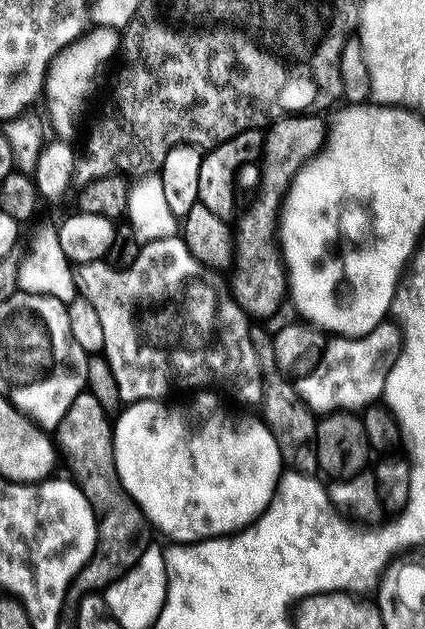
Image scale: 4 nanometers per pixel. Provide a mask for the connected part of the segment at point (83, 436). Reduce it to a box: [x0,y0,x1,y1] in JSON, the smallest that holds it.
[54,391,150,598]

